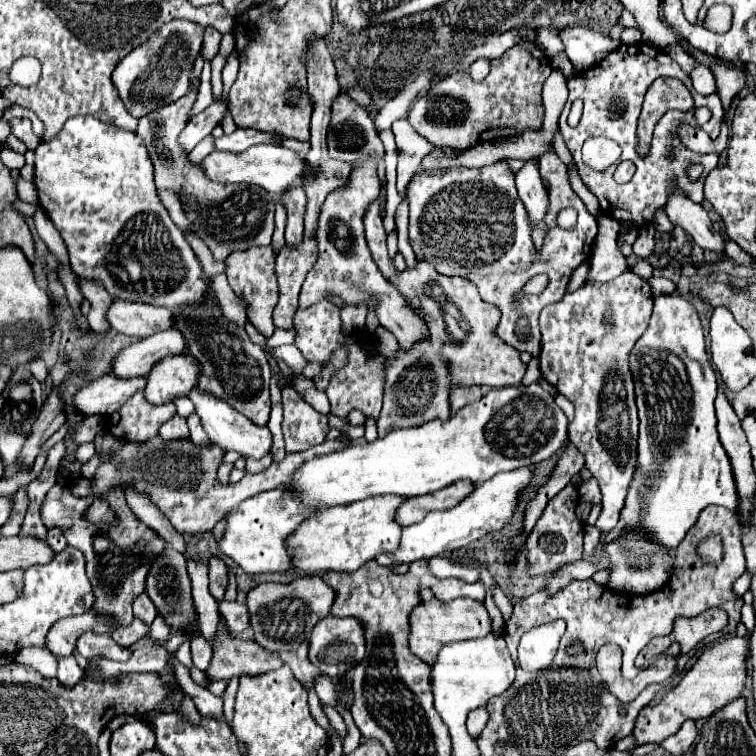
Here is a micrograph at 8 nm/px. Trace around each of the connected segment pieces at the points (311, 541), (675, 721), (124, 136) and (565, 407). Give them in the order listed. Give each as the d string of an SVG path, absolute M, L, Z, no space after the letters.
M376 495L350 505L322 509L288 537L294 567L306 573L356 571L366 561L396 551L402 537L402 525L396 521L396 509L404 501L406 499L402 495Z
M730 637L722 643L714 643L712 647L704 649L698 657L694 667L682 677L682 681L670 689L658 705L648 705L640 711L634 727L636 745L642 743L660 743L666 737L674 735L686 719L706 719L716 709L724 707L728 701L740 697L746 685L746 659L750 651L750 639L744 637Z
M74 117L68 119L56 139L42 141L34 149L34 157L34 183L40 205L62 233L72 271L80 279L100 281L114 299L160 305L172 311L186 305L204 305L208 301L212 291L204 281L202 265L160 203L154 187L152 161L136 133L116 129L94 117Z
M559 392L557 395L554 397L555 403L564 411L564 414L566 417L568 417L569 423L573 420L574 418L574 405L572 402L570 402L565 396L560 394Z

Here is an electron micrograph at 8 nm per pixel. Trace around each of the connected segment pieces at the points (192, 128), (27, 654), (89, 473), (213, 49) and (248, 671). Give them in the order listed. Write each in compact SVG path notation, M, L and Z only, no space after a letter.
M226 99L214 101L208 109L204 109L202 113L198 113L190 119L188 127L184 129L184 135L180 135L180 145L186 151L192 151L206 135L212 133L212 129L216 125L222 123L226 113L228 113L228 101Z
M24 649L20 651L20 655L14 657L14 661L18 665L24 665L24 667L30 667L34 671L38 671L40 675L44 677L56 677L56 657L48 651L48 649Z
M96 453L88 463L84 463L84 465L82 465L82 475L84 475L84 477L88 477L88 479L92 479L92 477L96 475L98 465L102 463L102 457L104 457L102 453Z
M206 27L204 31L204 59L212 59L218 53L218 45L220 45L220 33L214 27Z
M218 625L214 661L206 673L210 679L232 679L238 675L262 675L266 671L276 671L282 665L280 659L274 659L260 645L232 637Z

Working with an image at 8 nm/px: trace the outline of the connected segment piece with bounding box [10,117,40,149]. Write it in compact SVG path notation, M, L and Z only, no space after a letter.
M14 117L14 119L10 120L10 126L11 133L16 135L18 139L22 139L28 145L28 149L34 149L40 143L40 137L34 135L34 131L32 131L30 119L26 119L26 117Z

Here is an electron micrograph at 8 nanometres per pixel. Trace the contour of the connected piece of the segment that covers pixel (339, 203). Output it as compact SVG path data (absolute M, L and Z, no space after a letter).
M366 161L360 167L352 169L350 187L344 191L333 191L326 197L324 207L320 211L320 227L318 227L318 247L320 255L316 267L308 273L302 291L300 291L300 309L308 309L320 299L328 299L330 295L338 295L344 305L360 305L366 303L374 309L378 321L398 339L400 347L408 349L414 341L428 337L428 329L412 311L408 311L408 303L400 299L396 287L388 283L366 245L364 237L364 215L370 203L378 199L380 181L376 175L376 165Z

